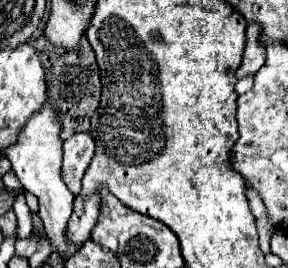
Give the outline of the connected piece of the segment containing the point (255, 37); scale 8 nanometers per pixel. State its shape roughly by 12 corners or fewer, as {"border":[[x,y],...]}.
{"border":[[248,24],[244,60],[238,78],[264,64],[262,28]]}

